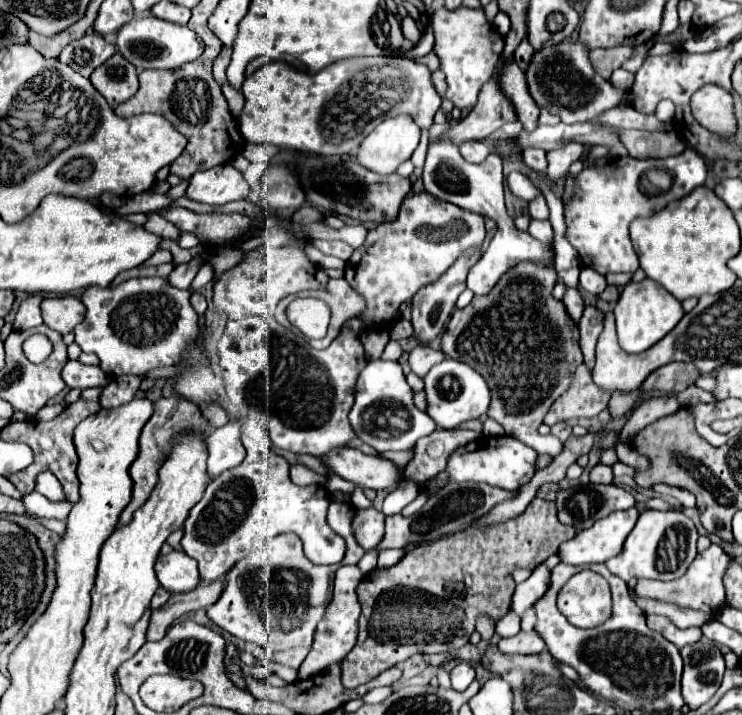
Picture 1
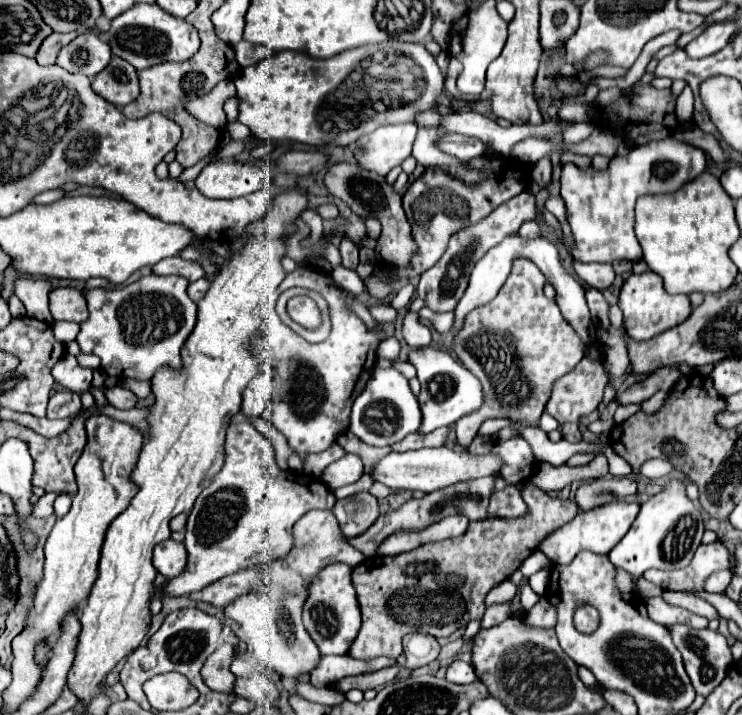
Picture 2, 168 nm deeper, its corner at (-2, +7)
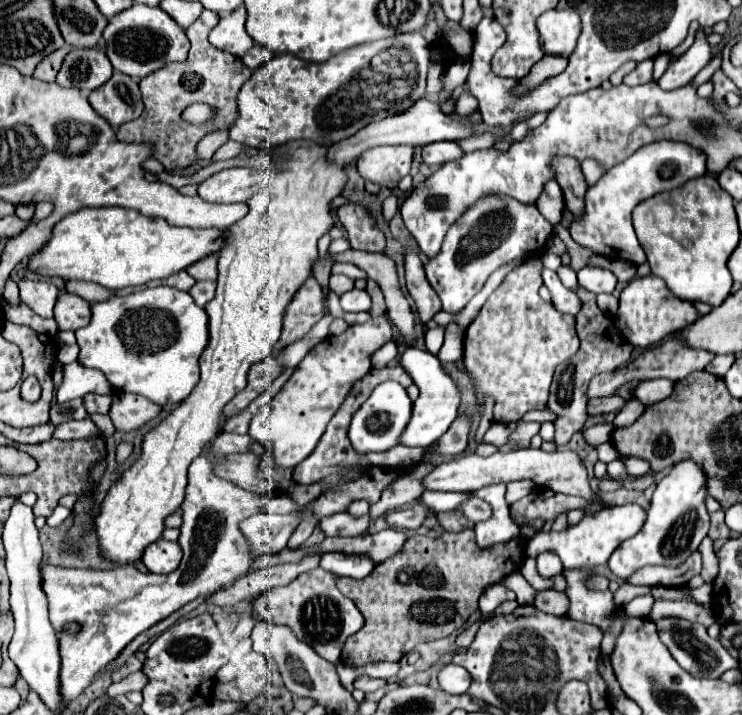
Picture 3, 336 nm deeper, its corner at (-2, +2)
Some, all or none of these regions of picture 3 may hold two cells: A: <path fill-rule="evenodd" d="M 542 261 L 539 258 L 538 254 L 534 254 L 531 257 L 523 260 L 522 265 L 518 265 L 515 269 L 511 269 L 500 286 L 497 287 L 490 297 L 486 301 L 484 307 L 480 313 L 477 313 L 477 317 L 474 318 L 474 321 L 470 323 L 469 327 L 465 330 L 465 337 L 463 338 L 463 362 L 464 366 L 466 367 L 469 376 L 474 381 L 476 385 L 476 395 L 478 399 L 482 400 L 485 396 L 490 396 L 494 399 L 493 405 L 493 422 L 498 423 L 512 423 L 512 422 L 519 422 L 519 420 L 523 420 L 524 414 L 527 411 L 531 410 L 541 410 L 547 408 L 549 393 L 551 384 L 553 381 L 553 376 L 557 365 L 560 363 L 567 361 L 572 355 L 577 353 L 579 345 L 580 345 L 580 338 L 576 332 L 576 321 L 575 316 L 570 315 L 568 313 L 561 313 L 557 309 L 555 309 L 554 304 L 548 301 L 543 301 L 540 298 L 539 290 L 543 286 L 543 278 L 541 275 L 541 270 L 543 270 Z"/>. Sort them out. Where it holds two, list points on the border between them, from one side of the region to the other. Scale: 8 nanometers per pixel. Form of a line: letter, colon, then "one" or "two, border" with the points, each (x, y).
A: one

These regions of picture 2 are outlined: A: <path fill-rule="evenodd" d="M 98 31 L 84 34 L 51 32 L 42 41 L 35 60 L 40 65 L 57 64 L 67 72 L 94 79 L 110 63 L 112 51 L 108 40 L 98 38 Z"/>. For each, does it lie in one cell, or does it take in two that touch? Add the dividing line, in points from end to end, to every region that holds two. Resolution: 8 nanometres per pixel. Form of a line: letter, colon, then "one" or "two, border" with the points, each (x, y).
A: two, border (79, 35), (76, 35), (59, 50), (55, 62)

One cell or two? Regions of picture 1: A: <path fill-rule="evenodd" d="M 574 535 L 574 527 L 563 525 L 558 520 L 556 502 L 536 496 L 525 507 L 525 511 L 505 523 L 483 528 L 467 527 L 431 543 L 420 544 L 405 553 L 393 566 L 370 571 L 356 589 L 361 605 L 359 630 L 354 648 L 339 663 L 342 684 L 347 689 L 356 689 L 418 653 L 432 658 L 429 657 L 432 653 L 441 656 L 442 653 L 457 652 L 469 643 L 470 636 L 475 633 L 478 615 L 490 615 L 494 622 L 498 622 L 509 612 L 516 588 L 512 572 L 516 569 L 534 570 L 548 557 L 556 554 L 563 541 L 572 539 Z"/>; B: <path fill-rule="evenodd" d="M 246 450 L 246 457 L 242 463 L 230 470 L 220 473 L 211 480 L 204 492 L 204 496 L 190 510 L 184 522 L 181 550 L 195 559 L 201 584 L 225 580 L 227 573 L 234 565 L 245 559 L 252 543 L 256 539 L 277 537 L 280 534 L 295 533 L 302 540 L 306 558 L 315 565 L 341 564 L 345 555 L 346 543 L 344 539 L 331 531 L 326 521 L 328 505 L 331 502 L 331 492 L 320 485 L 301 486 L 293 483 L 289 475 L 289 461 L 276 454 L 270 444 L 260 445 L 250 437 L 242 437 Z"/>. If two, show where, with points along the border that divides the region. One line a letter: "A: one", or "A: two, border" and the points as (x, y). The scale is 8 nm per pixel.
A: one
B: one

